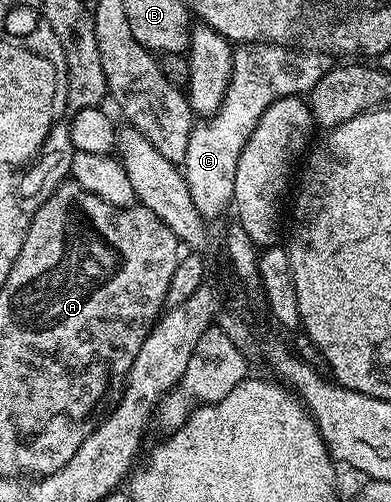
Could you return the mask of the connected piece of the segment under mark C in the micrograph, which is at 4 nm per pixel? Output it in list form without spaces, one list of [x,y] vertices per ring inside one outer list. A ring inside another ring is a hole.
[[[261,41],[259,43],[245,43],[237,46],[233,53],[233,71],[229,87],[222,97],[221,105],[216,112],[197,122],[190,133],[190,145],[186,145],[186,157],[182,164],[182,174],[186,185],[190,189],[190,198],[194,201],[194,209],[206,221],[216,219],[224,210],[233,206],[235,169],[246,141],[258,125],[259,118],[265,113],[268,106],[273,105],[280,98],[291,95],[303,96],[311,92],[312,87],[330,69],[329,56],[316,51],[292,51],[291,46],[281,45],[275,41]]]

